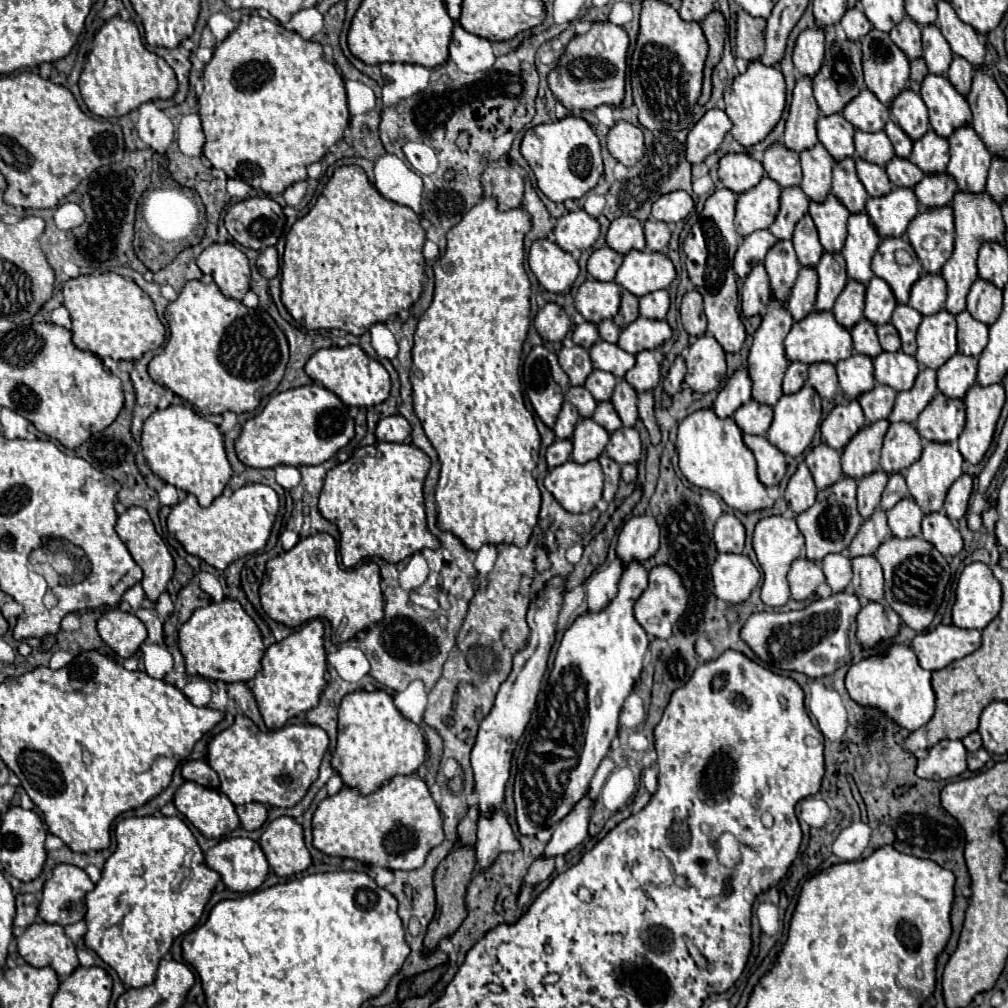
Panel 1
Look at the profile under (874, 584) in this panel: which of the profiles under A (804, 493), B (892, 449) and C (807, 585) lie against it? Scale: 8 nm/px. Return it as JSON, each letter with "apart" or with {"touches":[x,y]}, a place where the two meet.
{"A":"apart","B":"apart","C":"apart"}

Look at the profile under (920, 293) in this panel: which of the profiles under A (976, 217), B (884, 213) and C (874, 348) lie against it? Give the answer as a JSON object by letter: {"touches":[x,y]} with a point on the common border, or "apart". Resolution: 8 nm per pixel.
{"A":{"touches":[946,288]},"B":"apart","C":"apart"}

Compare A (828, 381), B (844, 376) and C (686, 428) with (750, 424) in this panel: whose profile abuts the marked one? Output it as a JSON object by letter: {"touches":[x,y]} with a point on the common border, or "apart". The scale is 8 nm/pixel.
{"A":"apart","B":"apart","C":{"touches":[737,425]}}

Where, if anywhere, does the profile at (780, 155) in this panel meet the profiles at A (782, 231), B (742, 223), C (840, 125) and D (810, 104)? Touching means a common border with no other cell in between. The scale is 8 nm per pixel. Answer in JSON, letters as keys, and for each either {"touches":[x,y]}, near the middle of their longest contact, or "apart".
{"A":{"touches":[789,186]},"B":{"touches":[773,179]},"C":"apart","D":{"touches":[790,147]}}

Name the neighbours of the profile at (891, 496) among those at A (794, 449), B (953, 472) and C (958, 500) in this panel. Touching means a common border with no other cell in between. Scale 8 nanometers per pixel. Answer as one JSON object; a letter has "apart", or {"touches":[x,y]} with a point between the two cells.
{"A":"apart","B":{"touches":[906,483]},"C":"apart"}

